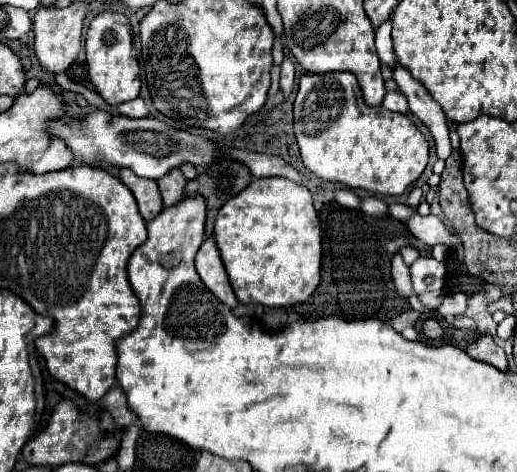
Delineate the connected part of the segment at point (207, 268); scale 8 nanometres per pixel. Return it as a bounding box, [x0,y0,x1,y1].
[196,238,238,308]

